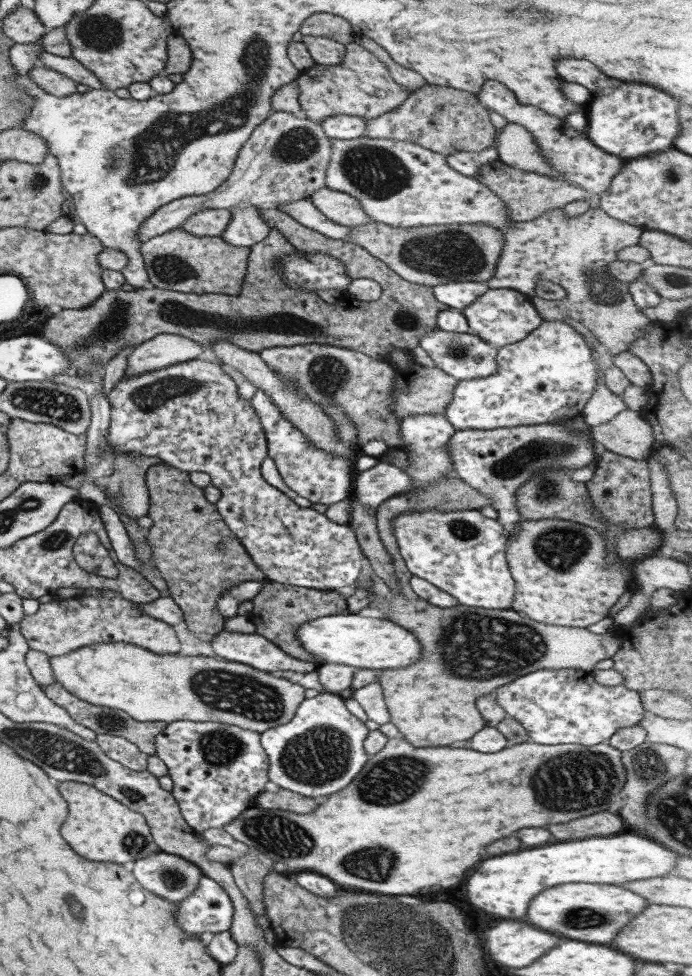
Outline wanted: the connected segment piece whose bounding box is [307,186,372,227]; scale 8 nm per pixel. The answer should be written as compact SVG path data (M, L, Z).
M323 186L312 192L307 199L323 216L335 224L353 227L363 226L372 221L361 209L359 201L350 194Z

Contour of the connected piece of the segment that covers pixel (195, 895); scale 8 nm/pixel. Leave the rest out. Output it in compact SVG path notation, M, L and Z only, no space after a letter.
M201 874L195 890L176 904L173 918L187 938L206 941L208 936L230 930L232 902L227 892L207 876Z

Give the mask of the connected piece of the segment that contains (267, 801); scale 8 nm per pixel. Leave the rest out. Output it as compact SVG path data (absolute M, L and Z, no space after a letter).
M278 789L275 792L263 791L254 798L252 806L264 810L283 810L293 814L307 814L316 808L313 798L307 798L300 794Z

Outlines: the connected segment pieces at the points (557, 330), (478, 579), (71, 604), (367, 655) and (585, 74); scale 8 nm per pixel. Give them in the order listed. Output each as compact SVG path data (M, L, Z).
M542 319L539 327L531 330L525 338L497 349L495 373L481 378L457 381L453 387L451 401L444 409L444 417L454 429L485 429L501 427L533 426L552 423L581 415L587 400L597 386L599 366L602 372L607 360L602 356L597 363L593 350L587 346L583 336L564 322Z
M411 510L391 520L399 554L407 570L430 582L455 598L460 605L484 609L507 610L513 602L513 579L507 572L504 546L507 542L502 526L496 519L485 518L473 510Z
M95 590L95 596L83 596L80 598L67 598L51 600L40 603L38 609L31 615L25 615L19 622L21 636L25 638L28 647L37 652L43 652L48 657L61 656L91 643L127 643L139 646L145 650L155 653L177 653L179 652L179 640L171 625L165 624L155 618L143 614L137 603L129 602L113 590Z
M333 613L301 623L295 631L295 638L303 650L315 656L317 664L343 664L377 671L413 665L423 649L409 630L395 622L374 616L362 617L357 613Z
M561 58L555 62L555 73L562 82L575 82L585 86L589 92L599 95L595 88L595 78L599 76L599 70L587 62L587 60L575 60L575 58Z

